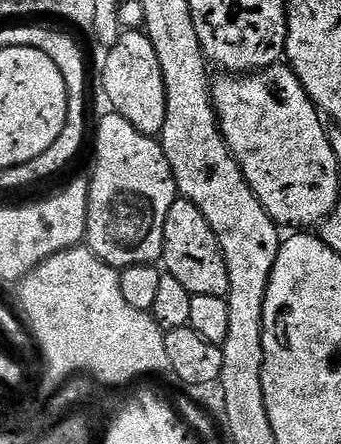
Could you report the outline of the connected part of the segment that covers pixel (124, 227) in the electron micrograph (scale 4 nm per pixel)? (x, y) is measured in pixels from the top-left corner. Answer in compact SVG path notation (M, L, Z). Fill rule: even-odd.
M108 110L96 124L96 165L88 180L88 234L86 246L102 262L123 270L139 264L156 264L164 255L166 214L178 198L174 174L159 139L142 134L122 114Z

